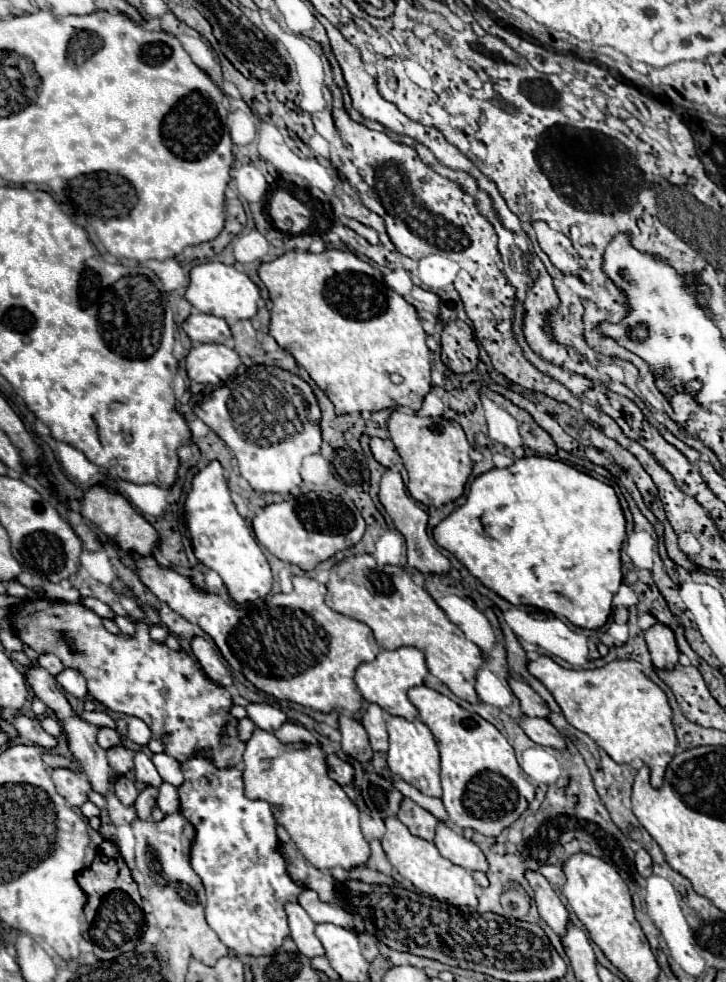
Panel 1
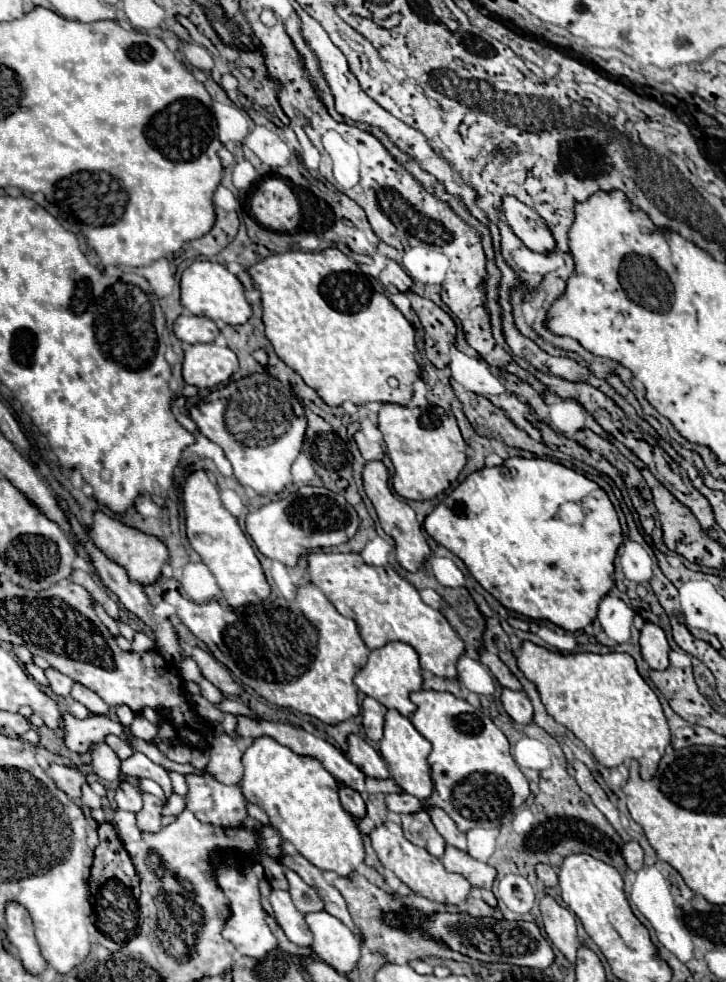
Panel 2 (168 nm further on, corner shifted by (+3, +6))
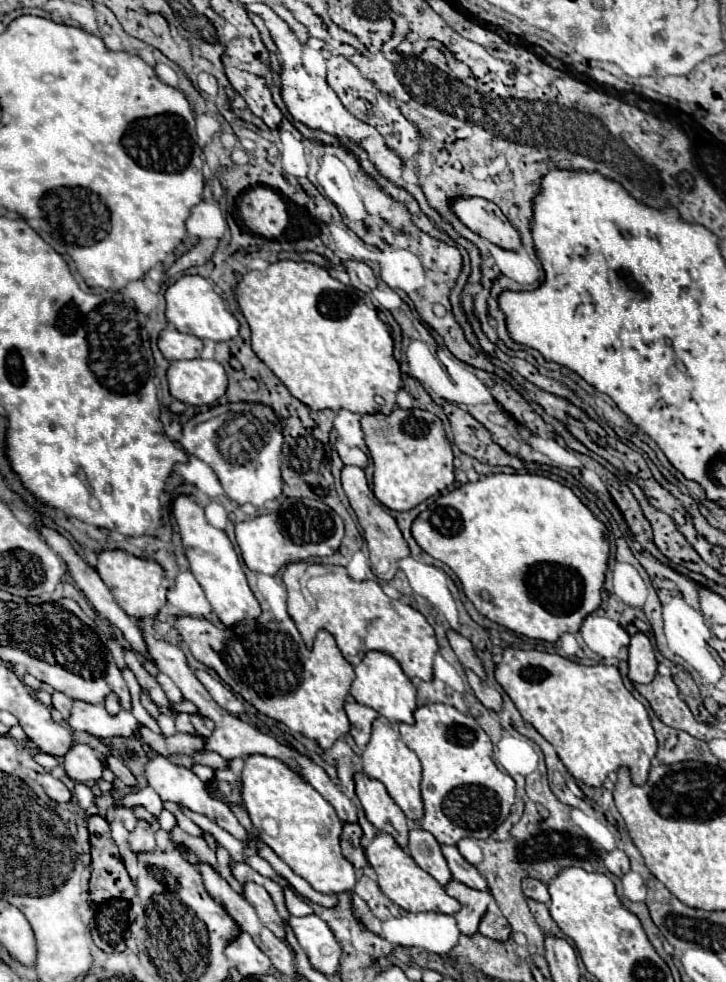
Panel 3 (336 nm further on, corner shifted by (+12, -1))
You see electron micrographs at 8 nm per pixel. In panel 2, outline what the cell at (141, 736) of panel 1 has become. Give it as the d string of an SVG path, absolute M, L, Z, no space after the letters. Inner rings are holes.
M136 715L134 723L130 725L130 731L132 731L136 737L144 739L144 741L152 741L152 739L158 735L159 727L158 725L154 725L154 723L150 723L144 715Z

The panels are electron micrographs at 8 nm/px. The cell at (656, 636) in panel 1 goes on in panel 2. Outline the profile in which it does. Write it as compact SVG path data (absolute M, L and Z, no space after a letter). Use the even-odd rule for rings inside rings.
M644 623L642 631L640 631L640 649L642 649L642 657L650 665L650 669L664 671L670 665L670 661L668 661L670 647L668 647L664 631L658 625Z

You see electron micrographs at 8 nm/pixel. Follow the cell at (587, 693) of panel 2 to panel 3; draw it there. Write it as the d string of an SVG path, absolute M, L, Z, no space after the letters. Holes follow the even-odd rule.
M505 648L503 662L497 664L495 668L495 678L503 686L503 690L511 696L525 722L533 724L537 732L557 748L559 758L575 778L583 780L589 786L601 786L609 772L627 766L631 772L631 780L637 786L641 786L647 780L651 760L657 752L657 738L647 708L641 702L637 702L637 698L623 686L623 678L617 666L607 664L583 666L559 654Z

